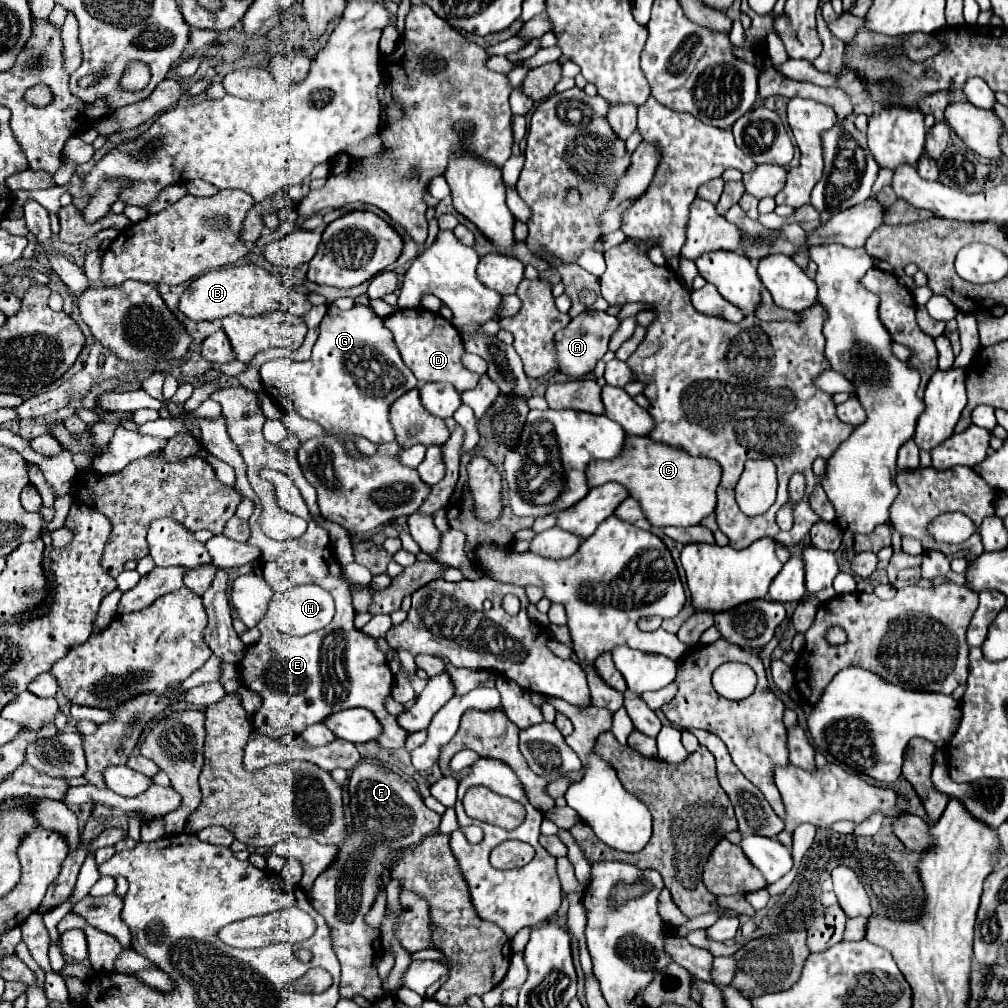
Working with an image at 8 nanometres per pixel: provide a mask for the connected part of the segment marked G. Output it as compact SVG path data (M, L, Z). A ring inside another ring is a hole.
M360 303L348 311L328 305L310 359L304 363L274 359L262 365L260 375L272 399L280 401L282 397L290 397L294 413L320 423L344 443L344 449L352 457L362 455L354 443L356 437L366 437L374 443L390 443L396 439L388 415L390 405L418 385L414 373L402 363L396 343L384 327L384 319Z

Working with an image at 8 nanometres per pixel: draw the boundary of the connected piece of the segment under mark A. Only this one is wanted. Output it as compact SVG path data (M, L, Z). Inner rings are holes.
M586 311L578 317L574 317L566 329L558 331L554 341L556 341L556 361L558 361L558 371L566 373L572 379L580 379L594 371L596 361L602 359L602 355L608 351L608 341L612 333L618 329L618 319L602 313L602 311Z

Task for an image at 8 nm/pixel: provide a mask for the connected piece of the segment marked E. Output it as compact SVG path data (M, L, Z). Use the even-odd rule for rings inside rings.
M262 469L260 477L274 485L276 503L280 509L304 517L308 521L308 529L304 533L304 553L290 549L288 543L280 571L282 577L272 577L272 581L286 579L286 573L290 569L296 569L290 571L290 585L314 583L330 591L336 603L336 615L330 625L304 637L294 637L286 633L260 633L260 639L254 645L246 647L244 659L240 661L240 677L248 689L252 689L262 697L262 707L252 715L252 735L268 735L268 737L280 737L286 733L300 735L308 725L324 721L324 725L338 739L350 743L374 741L378 737L376 743L388 751L404 747L408 731L402 729L396 717L390 715L384 707L386 699L392 693L394 673L390 671L386 663L386 653L380 651L376 639L354 627L356 611L352 607L350 589L342 577L340 563L330 551L328 533L312 521L298 487L284 473Z

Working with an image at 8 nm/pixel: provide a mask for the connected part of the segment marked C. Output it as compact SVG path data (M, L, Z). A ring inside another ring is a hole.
M628 437L628 445L632 449L624 449L616 459L588 463L586 481L590 489L610 481L624 485L654 527L698 525L716 509L716 487L722 475L718 463L706 457L692 457L682 449L650 441L648 437Z

